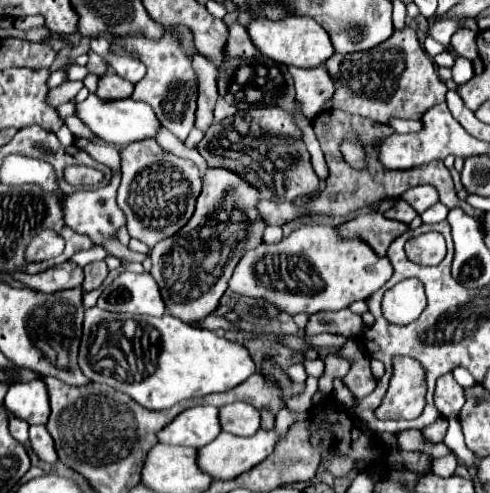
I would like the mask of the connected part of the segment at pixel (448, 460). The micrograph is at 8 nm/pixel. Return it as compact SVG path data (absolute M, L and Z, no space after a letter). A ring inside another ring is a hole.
M454 455L432 459L432 465L430 465L430 473L438 475L438 477L450 477L454 473L454 469L456 469L456 457Z

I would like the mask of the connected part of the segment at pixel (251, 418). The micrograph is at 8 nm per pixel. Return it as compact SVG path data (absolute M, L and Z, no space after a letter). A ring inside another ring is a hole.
M232 403L220 409L220 421L224 431L250 437L260 429L260 411L246 403Z

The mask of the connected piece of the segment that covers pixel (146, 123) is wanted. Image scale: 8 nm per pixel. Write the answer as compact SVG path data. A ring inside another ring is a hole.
M90 95L86 101L78 103L78 117L106 143L110 145L130 145L134 141L144 141L144 139L156 139L160 131L160 121L156 119L154 111L140 101L134 99L124 99L124 101L102 101L96 95Z

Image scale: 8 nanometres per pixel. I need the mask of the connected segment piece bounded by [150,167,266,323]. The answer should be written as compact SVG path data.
M206 169L192 219L174 237L160 241L150 253L150 275L156 279L170 315L184 323L194 323L218 307L240 257L262 243L266 221L256 209L258 201L258 189L244 177L228 169Z

